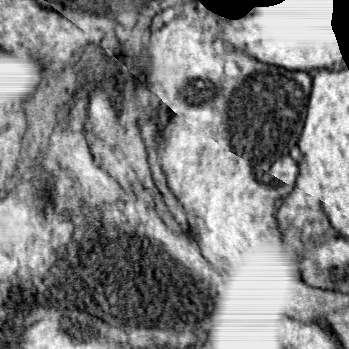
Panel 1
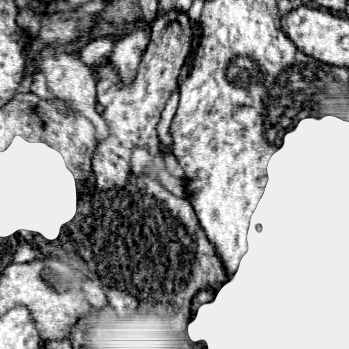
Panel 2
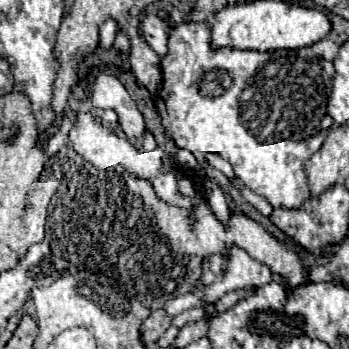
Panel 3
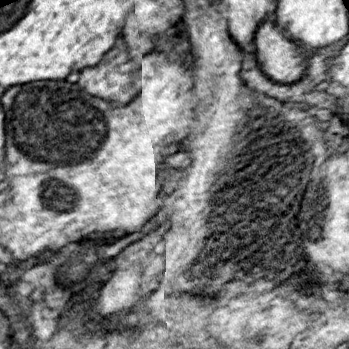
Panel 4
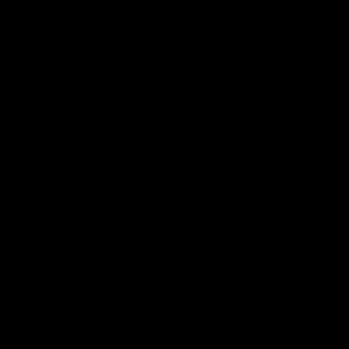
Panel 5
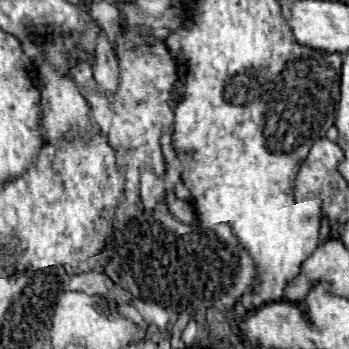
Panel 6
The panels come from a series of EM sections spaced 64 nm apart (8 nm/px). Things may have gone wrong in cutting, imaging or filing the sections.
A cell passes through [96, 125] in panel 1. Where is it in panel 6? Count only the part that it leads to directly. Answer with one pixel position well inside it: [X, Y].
[105, 70]

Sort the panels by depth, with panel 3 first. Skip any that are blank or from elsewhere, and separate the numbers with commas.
3, 4, 1, 2, 6

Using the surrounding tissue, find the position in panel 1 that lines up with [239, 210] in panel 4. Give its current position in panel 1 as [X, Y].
[114, 258]

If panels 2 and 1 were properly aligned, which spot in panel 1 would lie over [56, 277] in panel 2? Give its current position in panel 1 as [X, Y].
[77, 328]

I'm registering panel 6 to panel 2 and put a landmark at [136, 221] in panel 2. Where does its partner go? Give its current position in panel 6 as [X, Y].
[171, 244]

